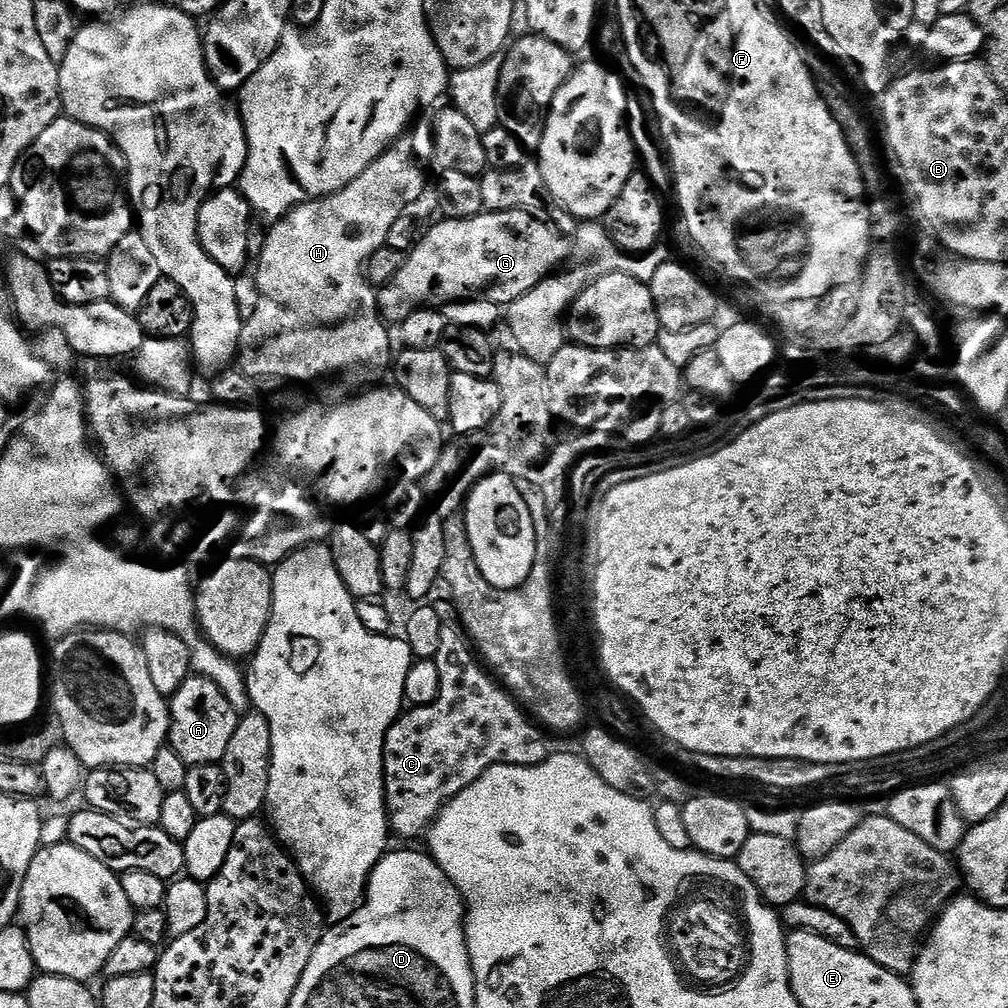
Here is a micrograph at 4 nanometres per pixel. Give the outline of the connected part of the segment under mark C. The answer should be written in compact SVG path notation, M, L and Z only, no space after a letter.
M445 626L442 630L442 643L438 646L435 659L440 679L438 698L421 708L409 707L392 723L384 739L384 805L388 811L388 827L395 835L397 832L408 840L415 836L423 837L440 817L440 811L448 805L449 800L478 782L478 778L482 778L488 768L496 764L538 766L550 755L548 744L544 741L545 733L525 715L521 705L485 671L461 629L456 628Z

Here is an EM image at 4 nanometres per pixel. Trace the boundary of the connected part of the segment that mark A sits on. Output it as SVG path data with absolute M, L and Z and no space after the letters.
M192 674L170 699L170 726L168 744L176 751L178 758L188 765L220 764L226 754L226 745L234 735L237 709L218 690L214 682L205 676Z

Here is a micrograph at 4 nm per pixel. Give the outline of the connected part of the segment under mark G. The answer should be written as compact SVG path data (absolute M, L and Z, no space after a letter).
M485 210L474 218L465 220L444 218L441 221L441 224L434 225L425 236L423 233L417 239L412 251L405 255L398 272L388 282L379 285L380 314L385 321L399 322L419 308L443 306L452 304L455 300L476 298L488 293L491 293L501 305L507 306L513 300L522 298L522 294L532 290L538 282L553 275L563 265L560 263L567 256L571 257L574 252L567 235L557 232L546 222L522 210L509 212Z

